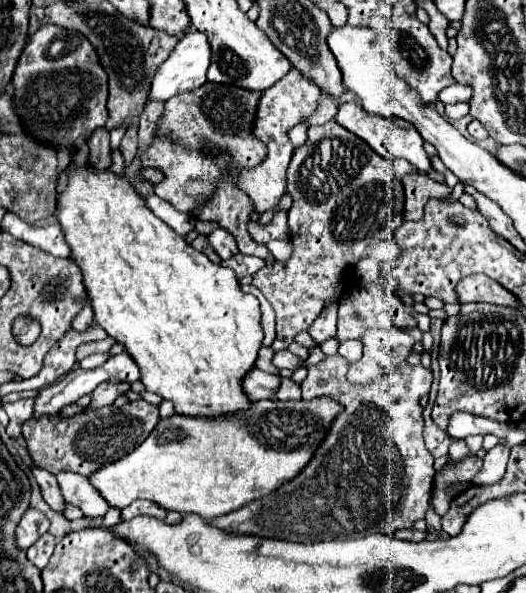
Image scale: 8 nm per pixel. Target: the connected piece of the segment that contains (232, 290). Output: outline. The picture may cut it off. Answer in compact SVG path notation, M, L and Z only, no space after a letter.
M72 162L66 170L66 190L60 192L56 196L56 218L62 226L66 244L70 246L70 252L74 258L74 262L82 268L84 274L84 286L94 310L94 318L96 324L102 326L108 336L116 338L118 342L122 342L126 346L126 352L130 352L130 356L134 356L136 364L140 366L142 372L142 384L146 386L148 392L156 392L160 394L164 400L174 402L174 408L178 414L192 414L192 416L216 416L216 414L228 414L228 412L236 412L236 410L246 410L250 400L244 396L242 388L240 388L240 380L242 376L254 366L258 350L262 346L262 328L260 328L260 310L258 310L258 300L252 294L244 294L240 290L238 278L234 274L234 270L214 264L204 252L198 252L192 248L192 244L186 242L184 236L176 234L168 224L164 224L160 218L156 218L152 214L152 210L146 206L142 194L136 190L136 186L126 178L126 176L118 176L114 174L110 168L108 170L96 170L90 164L76 164Z

